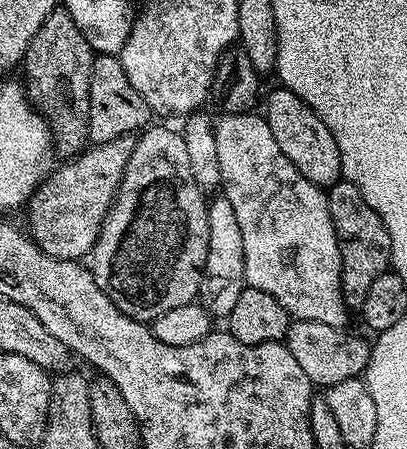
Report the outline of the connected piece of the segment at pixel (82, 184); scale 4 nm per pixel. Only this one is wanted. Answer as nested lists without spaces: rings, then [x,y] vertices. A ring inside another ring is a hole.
[[[135,136],[119,137],[105,145],[92,145],[85,148],[75,157],[65,160],[61,169],[60,166],[53,168],[46,180],[34,191],[26,206],[28,212],[26,232],[40,250],[54,259],[63,261],[80,261],[91,254],[104,221],[112,209],[116,193],[120,189],[126,163],[130,163],[130,151],[134,151],[135,146]]]

